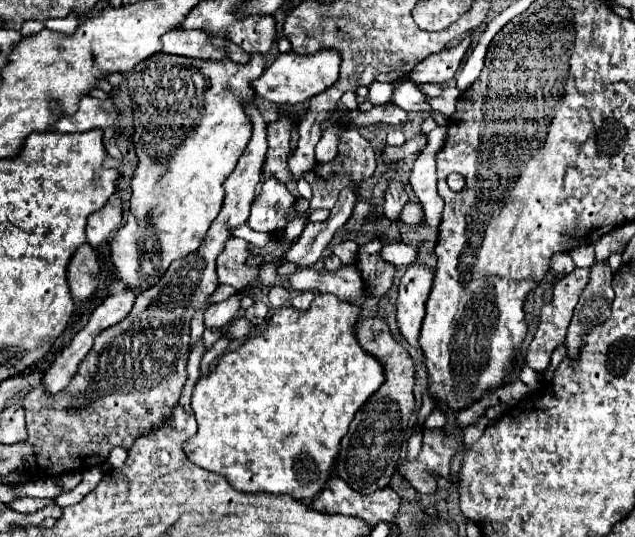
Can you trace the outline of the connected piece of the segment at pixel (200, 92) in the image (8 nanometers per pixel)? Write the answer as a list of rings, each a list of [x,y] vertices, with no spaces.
[[[158,53],[144,59],[128,73],[126,83],[134,109],[134,147],[138,155],[138,169],[132,177],[130,215],[126,217],[124,227],[114,235],[110,247],[116,275],[126,283],[126,287],[152,287],[174,259],[186,257],[200,247],[210,223],[222,207],[222,183],[234,171],[238,157],[250,141],[252,121],[246,115],[246,107],[256,105],[256,91],[250,83],[258,79],[264,69],[266,59],[262,55],[252,55],[248,63],[240,65],[230,59],[202,61]]]

